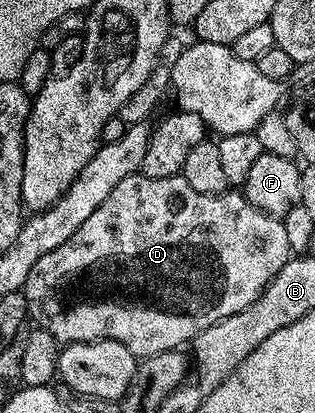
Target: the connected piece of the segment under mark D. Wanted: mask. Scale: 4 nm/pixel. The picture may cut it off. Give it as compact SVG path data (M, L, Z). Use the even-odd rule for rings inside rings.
M142 172L130 174L125 176L125 180L121 180L121 184L117 184L117 188L113 188L113 192L109 192L109 196L105 196L105 200L93 212L93 216L89 216L89 220L85 220L85 224L81 224L81 228L77 228L77 232L73 232L73 236L69 236L65 244L61 244L61 248L53 248L53 252L41 256L41 260L33 264L33 272L29 272L22 294L27 298L30 317L39 318L38 325L50 332L61 344L99 342L103 338L111 338L115 342L123 342L125 348L129 348L129 352L135 355L136 359L157 356L157 352L186 347L186 342L188 345L202 330L225 320L225 316L233 316L249 308L253 300L261 296L261 292L293 256L283 221L284 219L275 218L271 214L261 212L261 208L249 204L246 196L235 188L222 194L205 195L197 192L182 174L164 178L154 178Z

